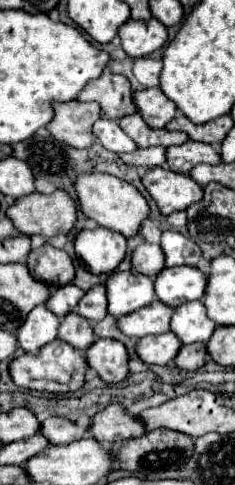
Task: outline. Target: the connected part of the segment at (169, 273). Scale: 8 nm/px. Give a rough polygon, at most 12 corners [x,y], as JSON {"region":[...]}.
{"region":[[195,266],[163,268],[155,294],[167,306],[201,300],[207,274]]}

